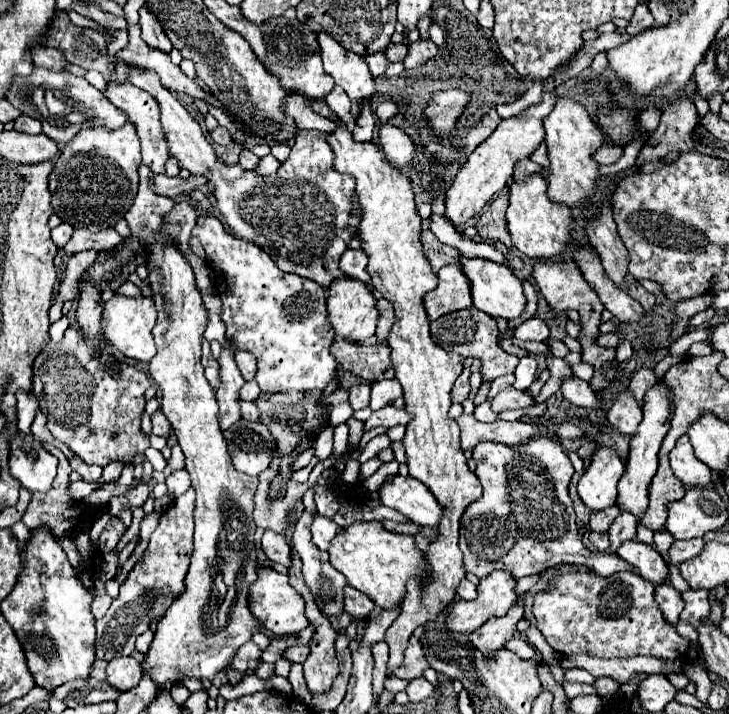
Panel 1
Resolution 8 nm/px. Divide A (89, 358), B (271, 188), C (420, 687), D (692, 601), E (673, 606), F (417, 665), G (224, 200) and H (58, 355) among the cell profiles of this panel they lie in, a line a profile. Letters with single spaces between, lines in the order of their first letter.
A H
B G
C
D
E
F

